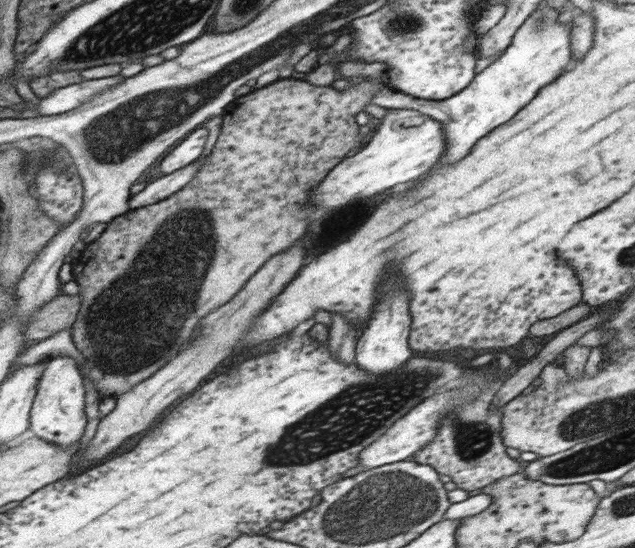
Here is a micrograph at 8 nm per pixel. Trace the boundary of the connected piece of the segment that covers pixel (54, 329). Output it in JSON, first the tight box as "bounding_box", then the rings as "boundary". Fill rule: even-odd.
{"bounding_box":[24,294,82,341],"boundary":[[[62,294],[40,308],[30,320],[24,335],[26,340],[45,341],[54,334],[73,328],[82,312],[82,294]]]}

